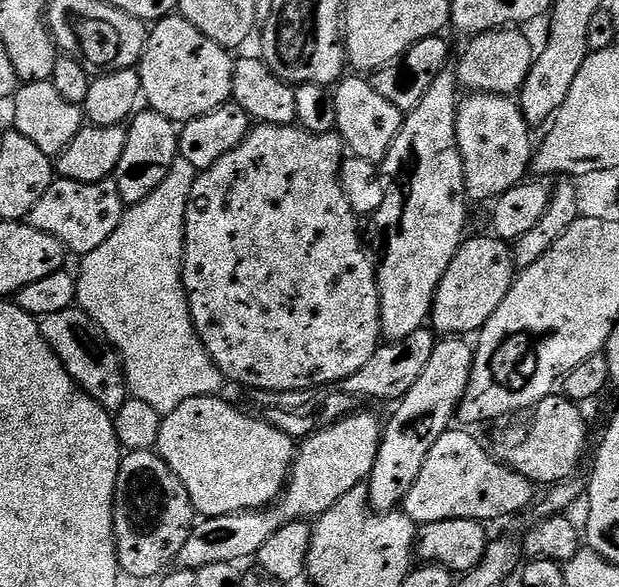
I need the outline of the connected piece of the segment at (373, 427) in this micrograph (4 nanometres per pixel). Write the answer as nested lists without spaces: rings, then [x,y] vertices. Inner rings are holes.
[[[356,411],[335,421],[328,429],[316,429],[309,437],[302,438],[295,462],[291,464],[291,475],[283,492],[262,511],[230,513],[220,517],[200,520],[191,529],[185,547],[181,547],[177,558],[178,568],[199,570],[213,563],[240,563],[246,557],[254,558],[271,535],[291,521],[318,519],[341,495],[353,491],[353,487],[364,484],[373,471],[377,459],[379,442],[383,439],[383,425],[371,413]]]

